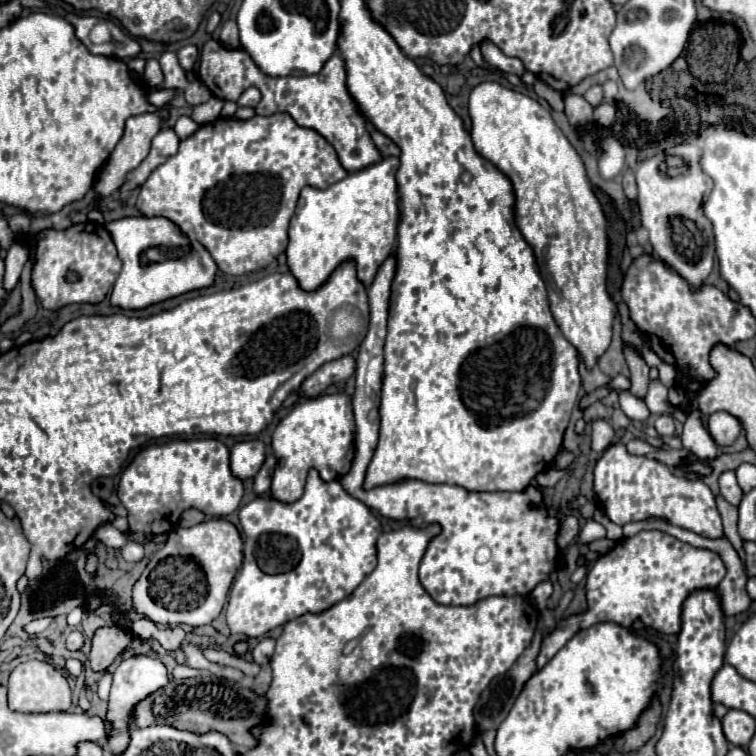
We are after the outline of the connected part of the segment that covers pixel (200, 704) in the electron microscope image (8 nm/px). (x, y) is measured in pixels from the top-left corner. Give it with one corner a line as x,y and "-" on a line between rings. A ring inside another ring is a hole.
200,675
194,679
184,679
182,683
170,683
162,687
162,691
156,691
156,695
150,695
146,701
138,705
134,711
134,723
138,727
150,727
154,723
158,725
172,725
182,731
190,731
196,735
218,731
226,735
232,745
242,751
256,745
254,737
250,735
250,727
260,723
266,717
266,697
258,697
248,687
236,685
236,681
226,681
218,675

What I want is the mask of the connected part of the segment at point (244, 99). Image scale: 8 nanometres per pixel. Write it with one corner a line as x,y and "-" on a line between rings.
254,87
246,89
246,91
242,93
242,97
238,99
238,105
242,105
242,107
256,107
258,103
260,103
260,93
258,93
258,89
254,89

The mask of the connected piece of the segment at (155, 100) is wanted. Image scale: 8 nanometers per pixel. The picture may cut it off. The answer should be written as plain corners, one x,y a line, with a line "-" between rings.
158,89
155,92
150,92
148,95
148,102
156,107
162,107
169,103
175,95
174,89

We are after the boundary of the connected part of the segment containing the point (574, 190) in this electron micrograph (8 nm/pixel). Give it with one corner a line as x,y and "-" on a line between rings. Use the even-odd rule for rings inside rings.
498,83
476,85
470,93
470,119
472,119
472,143
478,155
498,167
514,187
516,195
516,223
524,239
532,245
542,279
548,287
550,309
564,337
576,347
578,357
590,371
598,359
608,351
612,341
612,323
616,315
616,303
606,291
606,267
608,267
608,239
606,217
586,177
586,167
578,151
570,145
564,133
556,127
550,113
532,97
506,89

